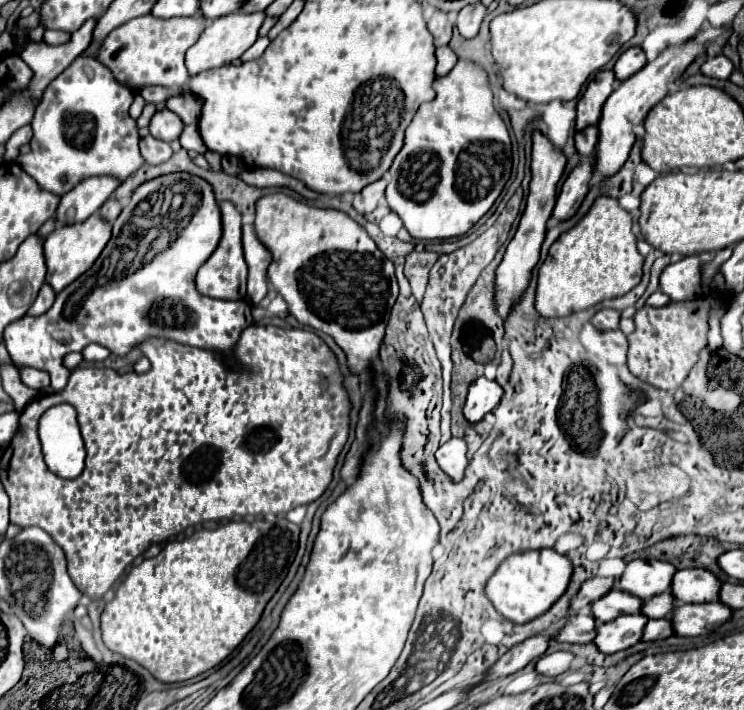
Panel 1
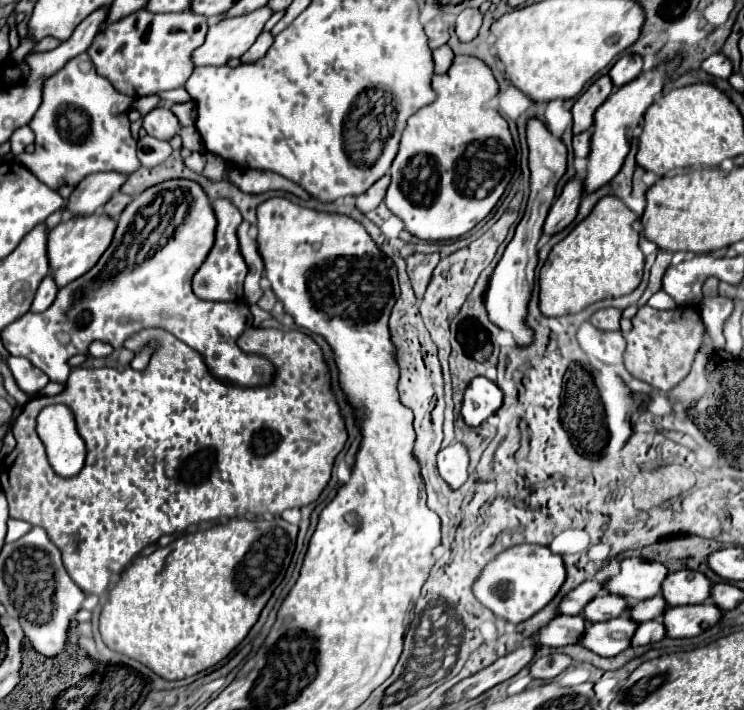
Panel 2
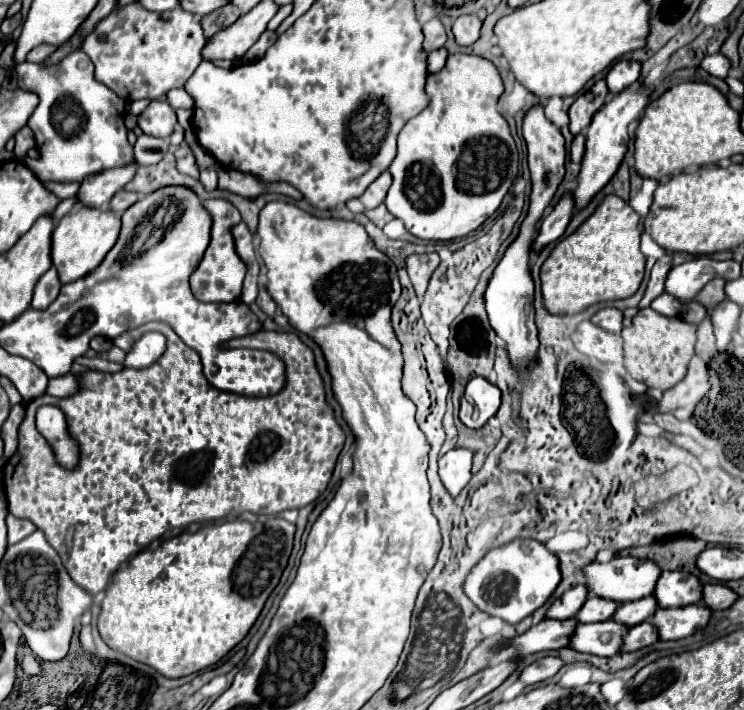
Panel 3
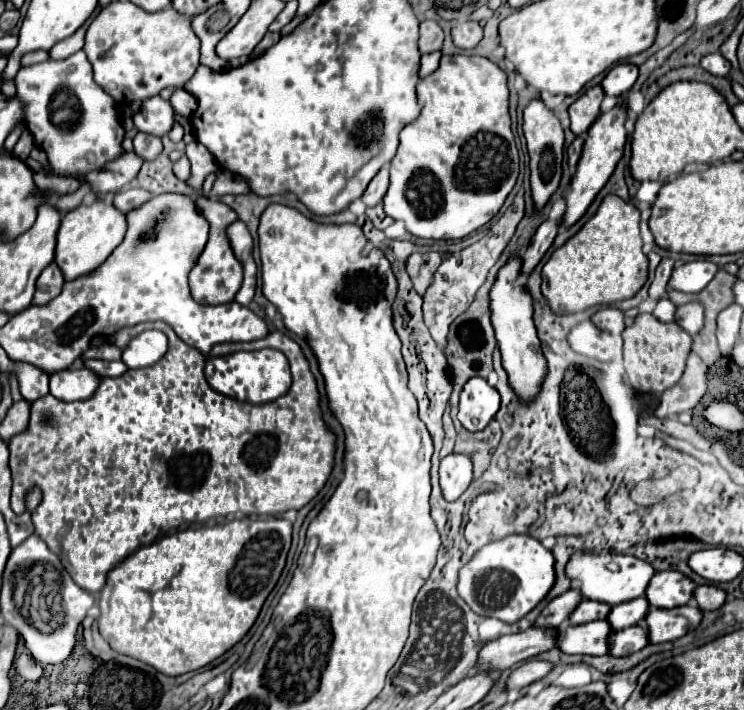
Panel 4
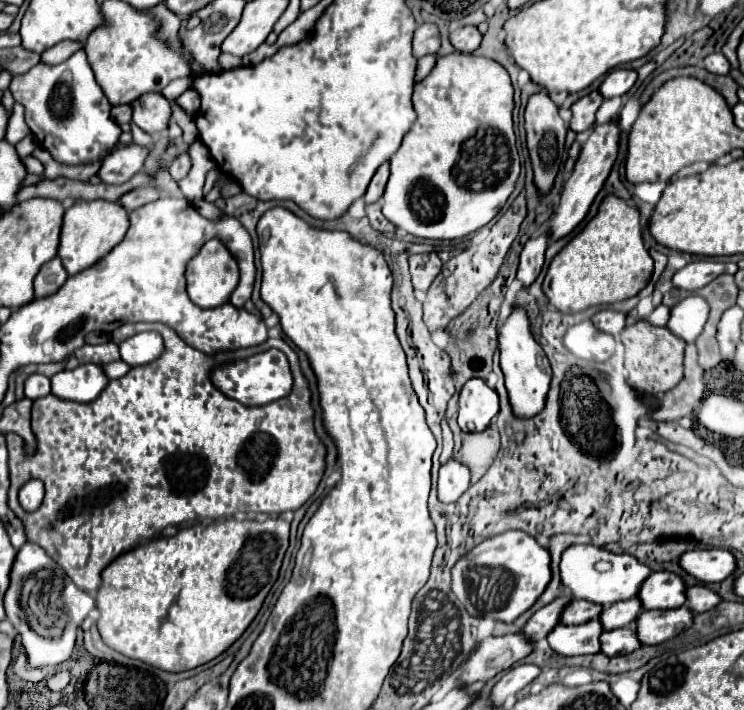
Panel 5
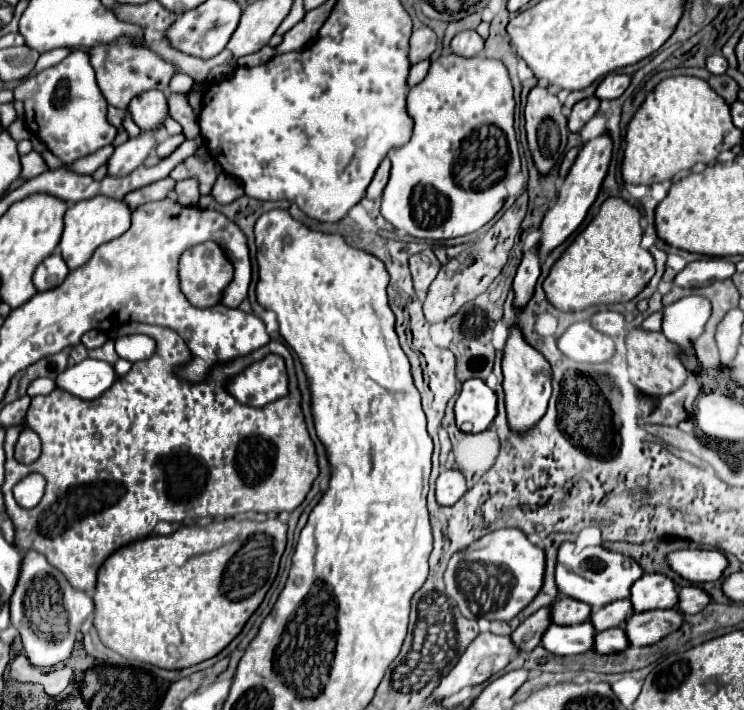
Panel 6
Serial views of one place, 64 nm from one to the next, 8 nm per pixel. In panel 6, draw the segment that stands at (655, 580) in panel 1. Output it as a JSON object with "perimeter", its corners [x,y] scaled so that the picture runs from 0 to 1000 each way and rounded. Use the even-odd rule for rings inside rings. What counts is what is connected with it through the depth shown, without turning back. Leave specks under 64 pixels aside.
{"perimeter":[[[758,763],[750,775],[750,794],[747,794],[750,831],[772,845],[790,848],[798,859],[825,848],[825,845],[847,842],[849,823],[863,811],[866,811],[866,803],[852,786],[820,777],[809,769],[788,769],[782,775],[777,775],[774,766]]]}

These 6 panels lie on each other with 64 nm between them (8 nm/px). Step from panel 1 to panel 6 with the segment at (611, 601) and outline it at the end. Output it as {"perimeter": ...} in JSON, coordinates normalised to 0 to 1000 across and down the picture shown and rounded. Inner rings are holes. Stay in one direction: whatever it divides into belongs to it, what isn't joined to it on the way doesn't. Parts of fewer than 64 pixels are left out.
{"perimeter":[[[755,842],[753,848],[742,851],[742,876],[753,882],[788,876],[793,865],[796,865],[796,856],[788,848],[774,848],[769,842]]]}

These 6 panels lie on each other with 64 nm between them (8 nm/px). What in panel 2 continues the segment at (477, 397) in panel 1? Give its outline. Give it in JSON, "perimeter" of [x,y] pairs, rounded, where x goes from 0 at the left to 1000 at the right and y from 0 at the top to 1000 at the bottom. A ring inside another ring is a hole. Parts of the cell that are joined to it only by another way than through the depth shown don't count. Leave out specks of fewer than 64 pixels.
{"perimeter":[[[642,530],[632,538],[621,566],[621,589],[629,600],[645,600],[675,569],[675,549],[656,532]]]}

